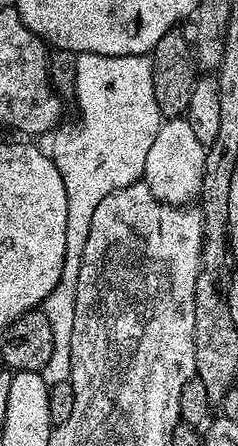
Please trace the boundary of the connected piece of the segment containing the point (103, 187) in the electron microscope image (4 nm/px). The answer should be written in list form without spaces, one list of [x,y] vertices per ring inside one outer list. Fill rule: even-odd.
[[[78,54],[76,60],[71,90],[77,93],[77,110],[81,119],[70,130],[62,129],[51,149],[55,168],[59,168],[59,176],[63,176],[63,188],[67,188],[67,252],[59,284],[51,288],[51,296],[47,296],[43,303],[43,312],[52,330],[51,359],[41,371],[49,387],[65,383],[70,378],[75,288],[79,280],[79,264],[83,264],[87,232],[91,232],[91,216],[95,216],[95,208],[99,208],[103,196],[111,196],[111,192],[119,188],[142,181],[147,151],[151,149],[163,121],[159,104],[155,104],[152,57],[144,54]]]

